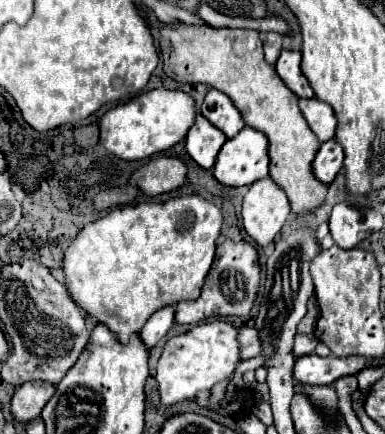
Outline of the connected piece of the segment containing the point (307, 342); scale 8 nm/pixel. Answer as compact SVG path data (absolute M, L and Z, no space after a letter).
M296 334L294 338L294 348L292 348L292 354L294 356L308 356L314 352L314 348L318 346L318 338L316 336L302 336L302 334Z

